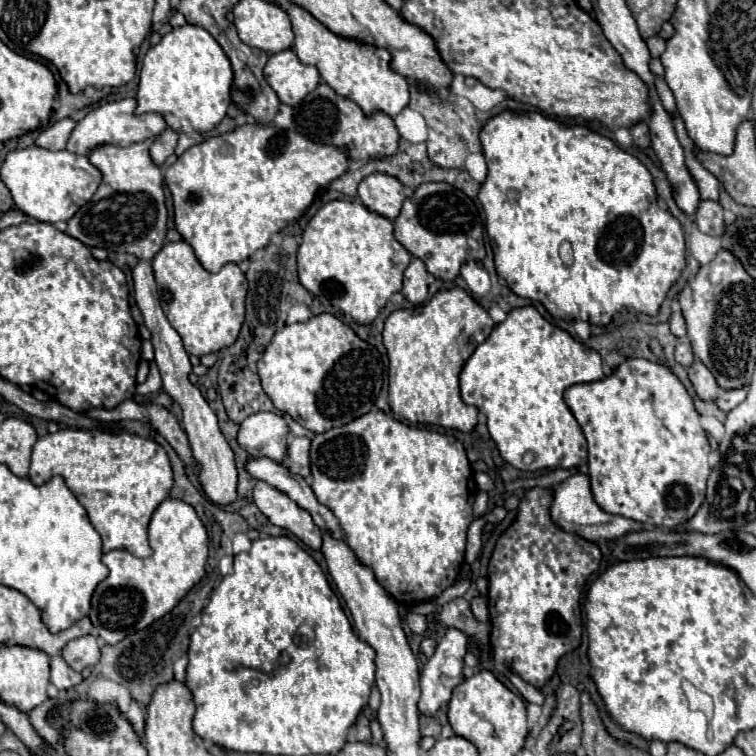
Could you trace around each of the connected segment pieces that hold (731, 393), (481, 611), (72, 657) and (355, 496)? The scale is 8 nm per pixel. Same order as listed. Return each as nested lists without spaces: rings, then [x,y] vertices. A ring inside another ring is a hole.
[[[747,386],[745,388],[735,388],[735,390],[723,390],[721,388],[721,396],[717,396],[717,406],[723,412],[733,410],[737,404],[741,404],[747,396]]]
[[[479,594],[479,596],[475,596],[475,598],[471,600],[471,610],[473,610],[473,614],[475,614],[477,620],[481,620],[481,622],[487,622],[487,620],[489,620],[487,598],[485,598],[483,594]]]
[[[89,634],[89,636],[81,636],[77,640],[71,640],[63,648],[61,654],[63,654],[65,662],[73,670],[81,672],[83,668],[97,664],[97,660],[99,660],[99,644],[97,644],[97,638],[93,634]]]
[[[371,410],[365,416],[359,416],[357,420],[349,422],[349,424],[345,424],[341,428],[331,428],[329,432],[313,436],[313,440],[311,440],[311,476],[313,476],[313,492],[315,492],[317,500],[335,514],[335,518],[339,520],[339,524],[343,528],[347,544],[355,550],[357,558],[363,564],[373,568],[377,582],[399,604],[411,606],[413,602],[417,604],[417,602],[429,600],[429,598],[441,594],[445,588],[449,588],[451,584],[457,582],[459,572],[461,572],[461,564],[463,564],[463,556],[465,556],[467,528],[473,522],[473,502],[475,502],[475,494],[477,494],[477,484],[475,484],[475,478],[473,478],[471,464],[467,460],[465,448],[455,436],[447,436],[447,434],[441,434],[437,430],[407,426],[405,422],[391,418],[385,412],[381,412],[381,410]]]

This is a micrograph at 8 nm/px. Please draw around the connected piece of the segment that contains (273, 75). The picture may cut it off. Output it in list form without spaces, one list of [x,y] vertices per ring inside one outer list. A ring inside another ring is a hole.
[[[291,48],[269,56],[265,78],[279,100],[289,106],[299,104],[319,84],[317,68],[297,60],[297,54]]]

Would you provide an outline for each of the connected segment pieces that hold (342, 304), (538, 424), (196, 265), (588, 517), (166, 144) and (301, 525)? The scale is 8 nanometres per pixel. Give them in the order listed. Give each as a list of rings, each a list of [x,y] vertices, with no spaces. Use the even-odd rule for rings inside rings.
[[[331,200],[323,204],[303,230],[303,242],[297,250],[299,282],[323,304],[329,302],[341,312],[351,314],[353,320],[361,324],[371,324],[377,318],[379,308],[383,308],[385,302],[401,290],[403,270],[409,262],[411,254],[403,246],[399,246],[393,236],[393,222],[381,214],[371,212],[361,202],[347,200]]]
[[[535,306],[513,308],[505,322],[495,324],[489,338],[475,348],[475,352],[465,362],[459,382],[461,398],[465,404],[473,404],[487,416],[487,428],[495,440],[501,456],[519,470],[539,470],[539,468],[577,468],[587,458],[587,440],[577,424],[575,416],[563,402],[565,388],[579,382],[601,380],[603,362],[593,348],[575,340],[569,332],[545,320]]]
[[[185,242],[165,244],[153,258],[153,274],[159,288],[161,308],[169,324],[179,332],[183,346],[193,356],[219,352],[231,346],[245,320],[247,280],[237,264],[225,264],[217,274],[207,272],[193,248]]]
[[[581,472],[573,474],[569,480],[565,480],[563,484],[559,484],[555,488],[555,492],[553,492],[553,504],[551,504],[551,518],[565,532],[579,534],[581,538],[591,540],[591,542],[597,542],[599,538],[603,538],[603,540],[617,540],[617,536],[625,536],[625,532],[637,532],[637,528],[643,528],[643,524],[637,522],[637,520],[629,520],[629,518],[613,516],[613,514],[605,512],[593,500],[589,476],[581,474]]]
[[[167,128],[163,134],[159,134],[153,140],[153,146],[151,146],[151,158],[153,158],[153,162],[159,164],[159,166],[163,166],[163,162],[175,152],[177,140],[179,140],[179,132],[173,132],[171,128]]]
[[[263,480],[255,484],[253,500],[257,508],[279,528],[285,528],[287,532],[295,534],[299,540],[303,540],[313,550],[321,548],[321,530],[313,524],[313,518],[303,508],[297,508],[289,496],[283,492],[277,492],[271,484],[265,484]]]

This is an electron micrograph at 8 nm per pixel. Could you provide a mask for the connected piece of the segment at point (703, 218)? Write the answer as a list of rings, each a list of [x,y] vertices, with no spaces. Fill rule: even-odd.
[[[701,200],[695,214],[695,224],[699,232],[705,232],[709,236],[721,236],[723,232],[723,208],[715,200]]]

